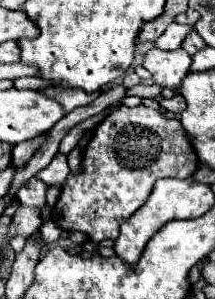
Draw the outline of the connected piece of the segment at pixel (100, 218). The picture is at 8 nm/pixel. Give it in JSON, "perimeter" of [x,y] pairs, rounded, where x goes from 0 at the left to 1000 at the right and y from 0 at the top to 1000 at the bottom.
{"perimeter":[[[563,355],[442,435],[386,508],[377,575],[321,582],[247,696],[247,742],[312,776],[386,776],[414,803],[535,803],[553,756],[674,682],[730,595],[879,595],[926,528],[823,395],[777,401],[740,368]]]}

